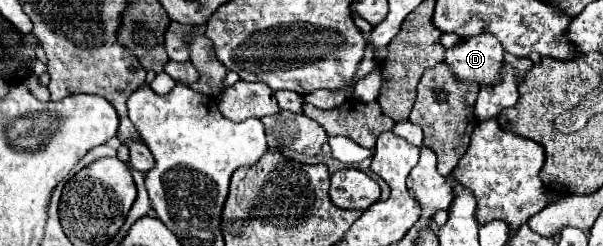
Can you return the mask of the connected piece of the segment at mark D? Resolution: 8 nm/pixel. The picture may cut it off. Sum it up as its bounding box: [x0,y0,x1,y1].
[444,35,504,85]

